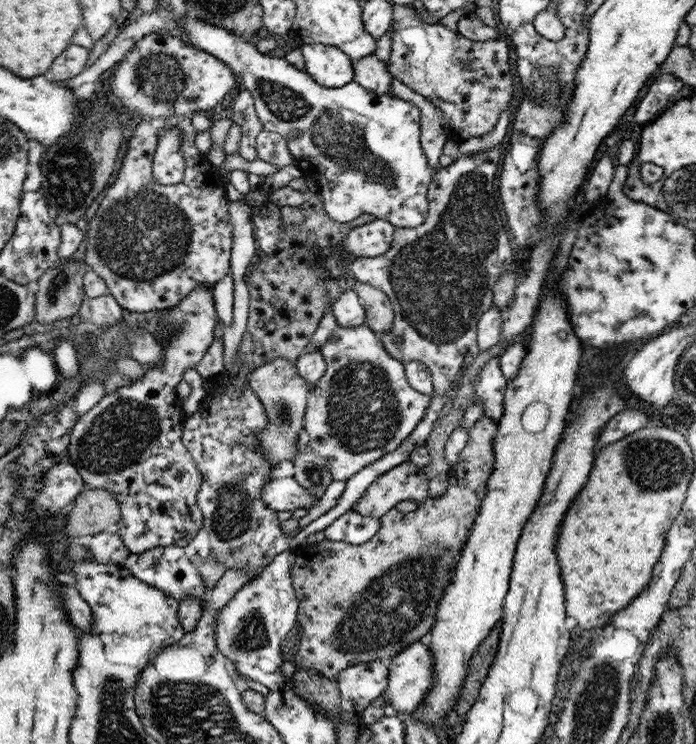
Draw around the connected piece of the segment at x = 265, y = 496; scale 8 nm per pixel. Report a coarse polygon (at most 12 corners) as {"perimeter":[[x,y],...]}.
{"perimeter":[[293,477],[276,478],[263,488],[273,509],[310,508],[320,497]]}

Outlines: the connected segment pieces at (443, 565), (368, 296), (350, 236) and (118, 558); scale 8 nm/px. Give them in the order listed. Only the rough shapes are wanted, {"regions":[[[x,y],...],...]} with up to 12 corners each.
{"regions":[[[482,415],[438,498],[294,550],[291,662],[338,680],[425,638],[494,468]],[[357,280],[352,287],[365,309],[365,325],[391,332],[394,312],[384,292]],[[375,218],[348,232],[350,259],[374,259],[390,248],[395,229]],[[113,529],[93,535],[86,548],[100,564],[122,563],[131,554]]]}

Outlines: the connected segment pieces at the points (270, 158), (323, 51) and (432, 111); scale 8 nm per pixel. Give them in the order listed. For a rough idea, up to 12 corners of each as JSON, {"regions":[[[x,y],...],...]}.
{"regions":[[[260,131],[255,147],[260,160],[280,169],[294,163],[286,139]],[[324,43],[301,44],[305,71],[325,87],[353,81],[350,57]],[[392,77],[394,95],[420,110],[420,142],[428,164],[439,168],[439,156],[450,140],[444,116]]]}

